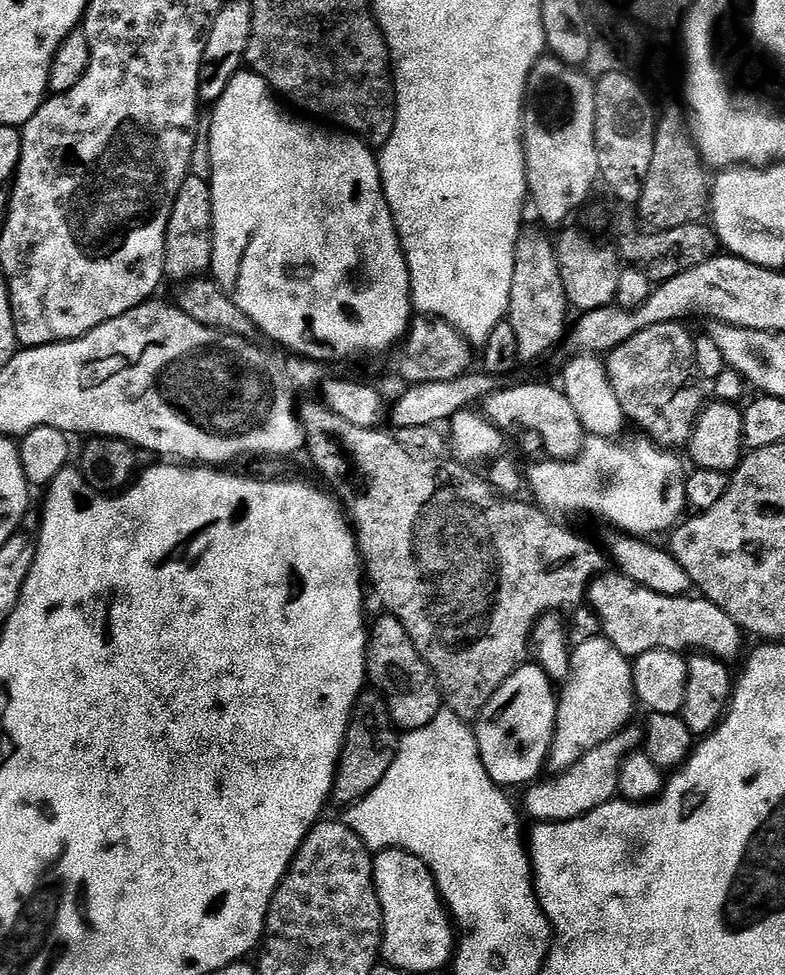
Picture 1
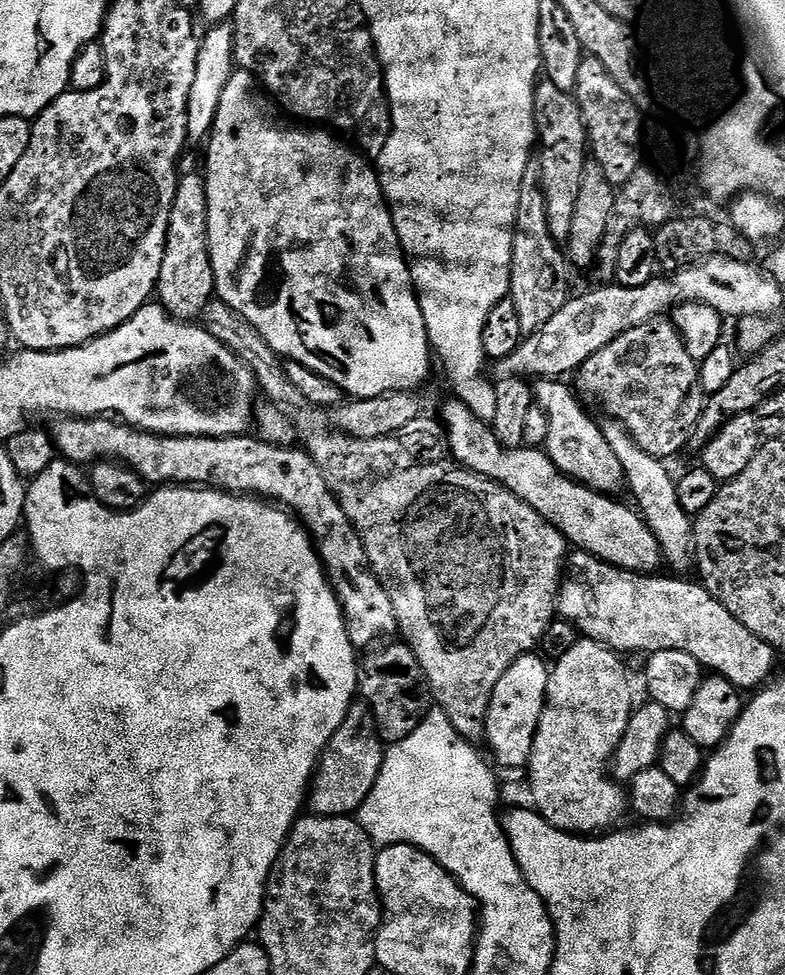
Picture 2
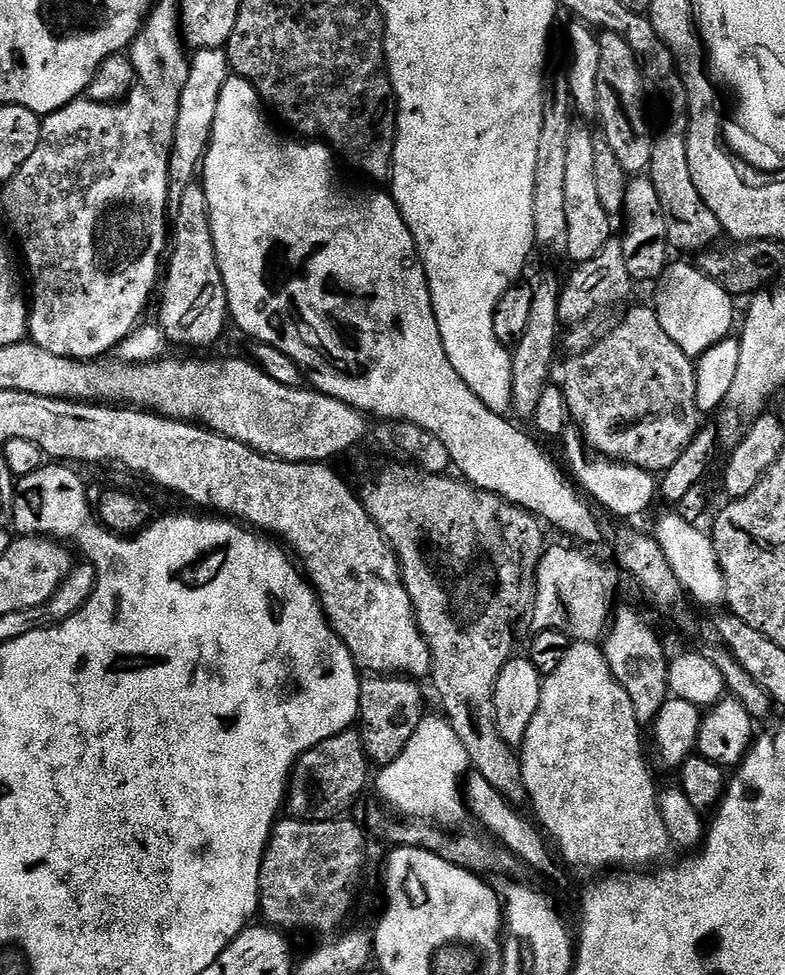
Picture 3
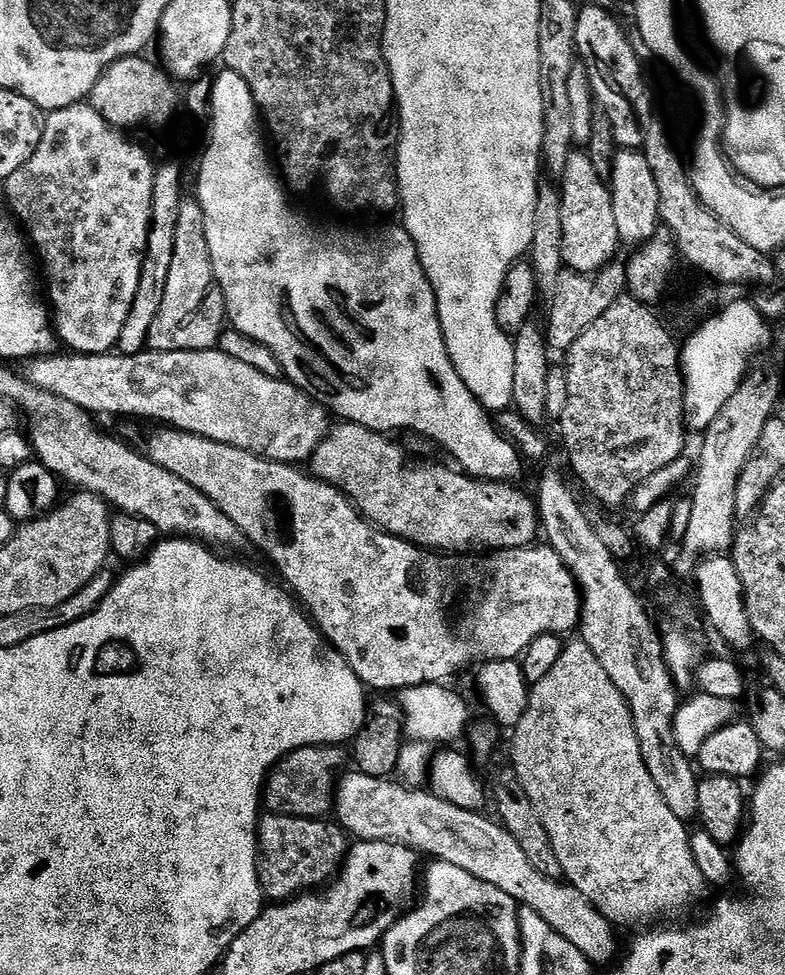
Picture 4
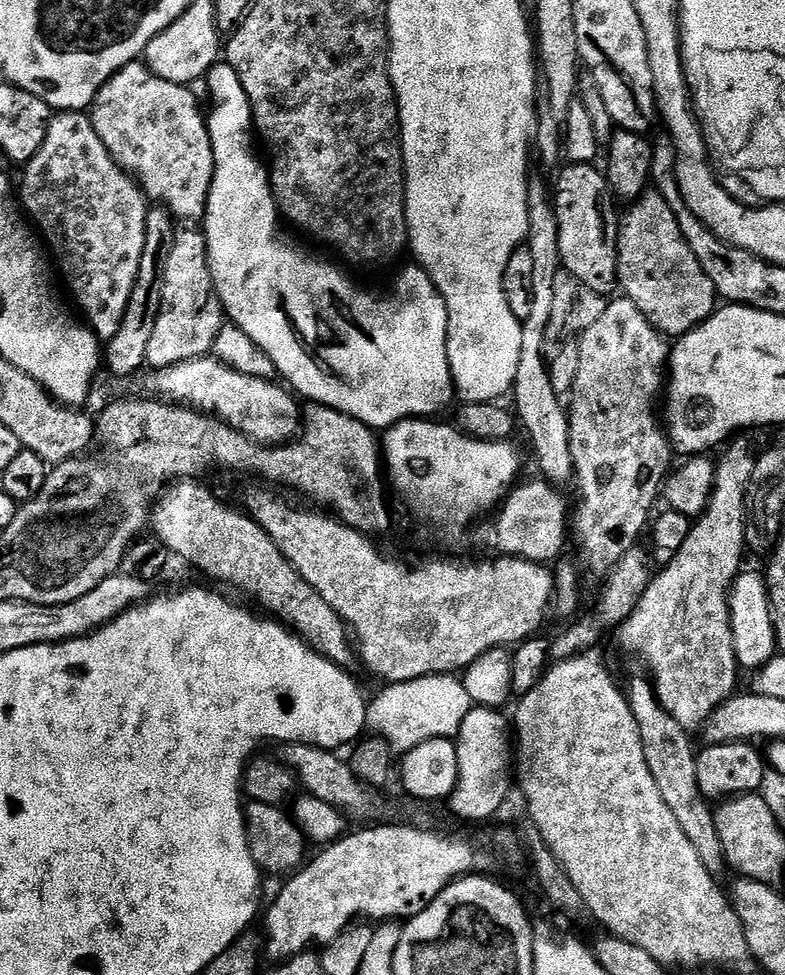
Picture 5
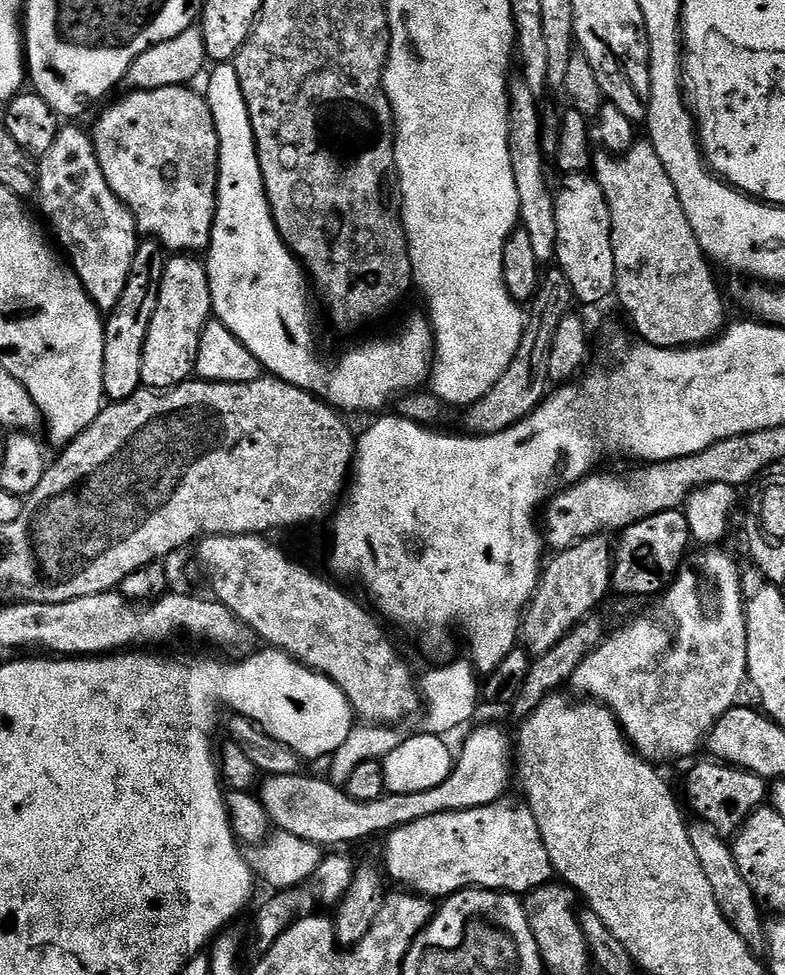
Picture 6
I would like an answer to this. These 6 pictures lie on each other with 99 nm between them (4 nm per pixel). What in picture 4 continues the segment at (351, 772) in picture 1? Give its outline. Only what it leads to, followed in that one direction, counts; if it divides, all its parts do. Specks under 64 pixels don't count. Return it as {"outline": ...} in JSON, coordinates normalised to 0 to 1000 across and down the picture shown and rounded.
{"outline":[[[427,763],[381,767],[368,771],[341,793],[334,817],[335,828],[349,835],[364,835],[369,839],[405,841],[417,838],[428,823],[428,805],[445,784],[445,772]]]}

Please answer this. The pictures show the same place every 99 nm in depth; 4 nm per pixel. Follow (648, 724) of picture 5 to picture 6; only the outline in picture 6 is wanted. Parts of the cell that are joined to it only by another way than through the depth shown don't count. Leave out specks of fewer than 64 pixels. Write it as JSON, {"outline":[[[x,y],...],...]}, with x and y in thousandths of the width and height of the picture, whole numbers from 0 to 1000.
{"outline":[[[896,843],[878,844],[876,858],[889,884],[894,884],[894,896],[899,896],[899,902],[904,904],[904,913],[910,913],[910,921],[915,921],[915,929],[925,946],[930,946],[939,958],[961,974],[972,973],[976,968],[976,948],[968,945],[971,928],[955,909],[950,909],[950,901],[945,901],[945,892],[940,892],[940,884],[935,884],[931,865]]]}

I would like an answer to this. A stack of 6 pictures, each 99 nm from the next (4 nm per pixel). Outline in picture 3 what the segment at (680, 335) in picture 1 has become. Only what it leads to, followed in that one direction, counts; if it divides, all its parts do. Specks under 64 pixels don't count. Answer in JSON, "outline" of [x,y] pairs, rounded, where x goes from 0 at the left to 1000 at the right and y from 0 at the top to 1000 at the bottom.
{"outline":[[[831,314],[803,317],[791,326],[790,333],[786,336],[777,337],[768,345],[769,342],[745,361],[725,364],[722,366],[725,369],[718,373],[716,397],[727,434],[735,435],[730,436],[736,440],[739,446],[744,449],[744,454],[749,456],[755,465],[763,466],[769,470],[778,470],[792,476],[805,476],[809,480],[822,480],[824,484],[832,486],[843,486],[854,478],[859,478],[859,474],[864,474],[864,469],[869,467],[869,462],[874,462],[874,457],[879,457],[884,445],[894,435],[894,432],[892,432],[894,424],[887,417],[887,375],[883,366],[869,363],[869,359],[851,346],[848,338],[843,338],[843,334],[838,334],[836,317]]]}

